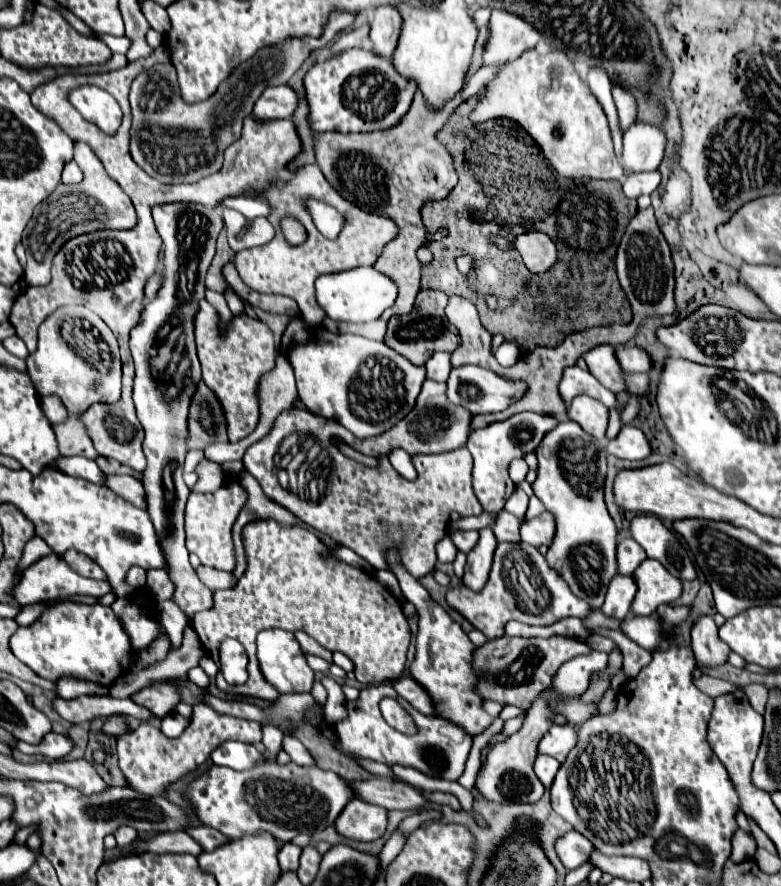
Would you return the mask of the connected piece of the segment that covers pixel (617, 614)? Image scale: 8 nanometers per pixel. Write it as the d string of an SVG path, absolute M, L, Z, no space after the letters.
M616 575L608 587L606 601L600 611L614 619L624 619L630 613L630 603L636 595L636 583L632 577Z

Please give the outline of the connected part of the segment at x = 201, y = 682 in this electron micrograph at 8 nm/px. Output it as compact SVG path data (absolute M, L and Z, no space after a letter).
M202 667L190 669L190 671L188 671L188 679L190 679L192 683L196 683L200 689L204 689L204 687L208 685L208 675L202 671Z

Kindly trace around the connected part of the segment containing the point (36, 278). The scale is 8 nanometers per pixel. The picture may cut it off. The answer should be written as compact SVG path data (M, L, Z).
M76 143L74 161L84 173L78 185L58 185L56 191L36 207L28 227L24 229L22 245L26 249L28 265L24 271L24 281L28 285L46 285L50 281L50 265L60 247L84 233L98 229L132 229L136 225L136 213L130 197L120 189L120 185L108 177L100 159L92 153L86 143Z

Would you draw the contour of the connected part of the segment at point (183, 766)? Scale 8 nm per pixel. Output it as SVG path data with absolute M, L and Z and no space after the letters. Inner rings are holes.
M198 703L194 705L194 715L190 725L176 739L164 737L162 731L152 723L142 723L134 733L126 733L118 737L120 769L130 789L136 789L148 795L164 795L168 785L176 783L178 779L186 777L196 767L200 767L210 757L210 753L228 739L236 739L250 745L260 743L262 741L260 725L256 721L246 721L246 719L216 713L214 709Z

